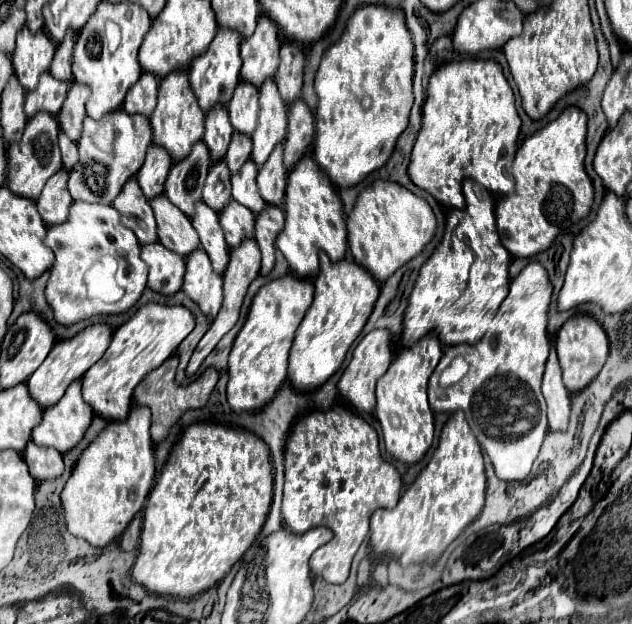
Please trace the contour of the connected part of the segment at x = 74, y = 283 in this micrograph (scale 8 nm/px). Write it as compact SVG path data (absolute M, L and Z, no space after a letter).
M74 201L68 221L50 225L46 243L54 249L56 261L46 285L46 301L60 325L74 325L92 315L128 311L146 289L146 265L140 259L140 243L132 229L120 221L112 205Z

